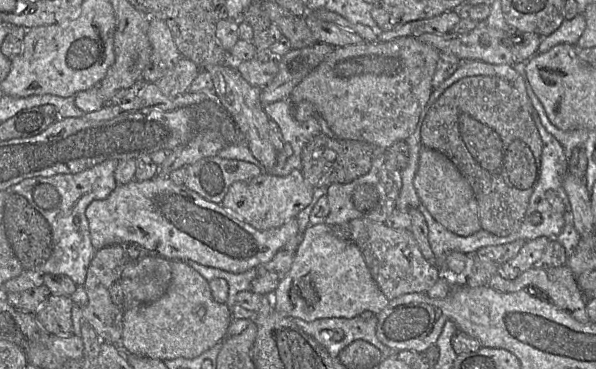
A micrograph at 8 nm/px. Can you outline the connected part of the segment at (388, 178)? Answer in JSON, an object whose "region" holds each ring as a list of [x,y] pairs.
{"region":[[[375,150],[370,170],[349,183],[333,183],[327,187],[330,212],[325,224],[341,225],[352,219],[368,219],[385,223],[396,209],[396,201],[402,187],[402,174],[386,158],[384,150]]]}

